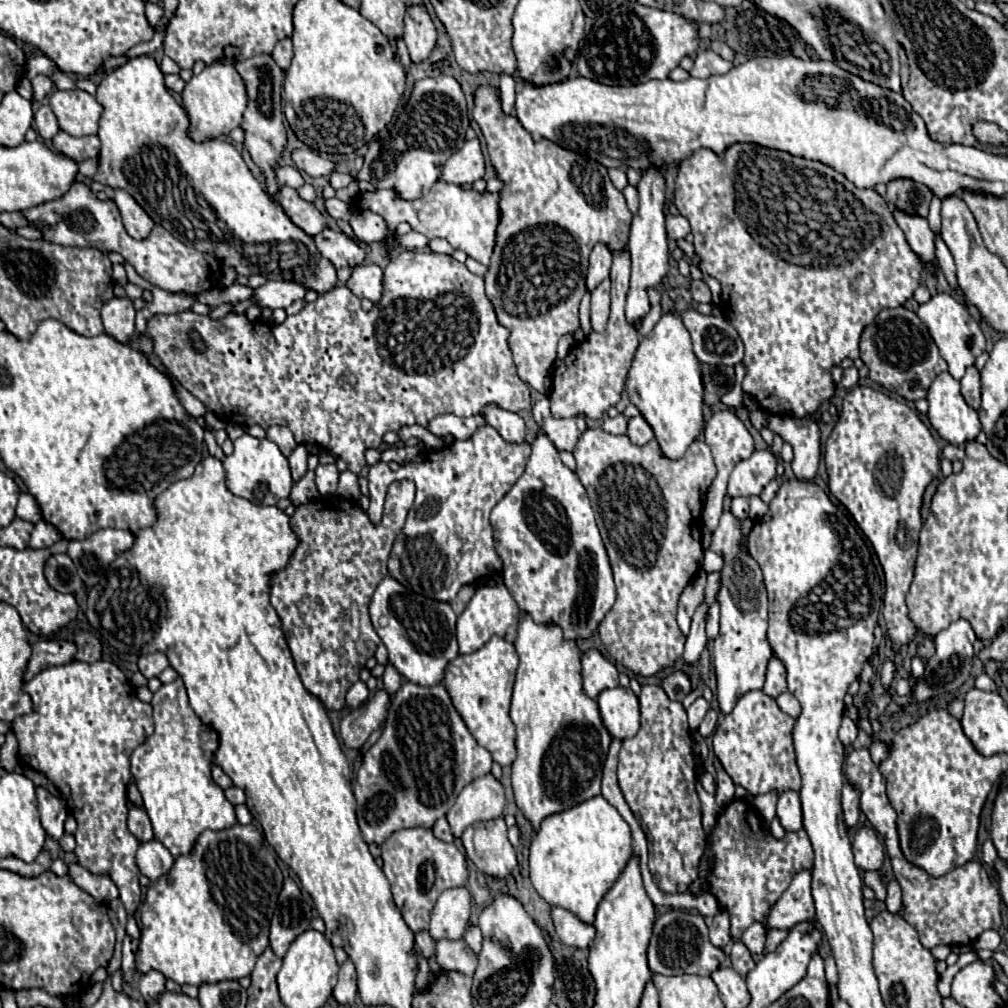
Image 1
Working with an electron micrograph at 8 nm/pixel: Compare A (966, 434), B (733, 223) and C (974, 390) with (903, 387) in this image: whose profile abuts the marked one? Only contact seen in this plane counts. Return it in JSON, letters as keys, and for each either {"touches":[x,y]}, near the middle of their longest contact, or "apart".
{"A":{"touches":[932,382]},"B":{"touches":[872,321]},"C":"apart"}

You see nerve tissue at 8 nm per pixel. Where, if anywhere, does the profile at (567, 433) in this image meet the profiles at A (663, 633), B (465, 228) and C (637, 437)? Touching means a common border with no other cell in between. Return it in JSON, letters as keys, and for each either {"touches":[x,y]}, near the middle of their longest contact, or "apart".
{"A":{"touches":[578,439]},"B":"apart","C":"apart"}

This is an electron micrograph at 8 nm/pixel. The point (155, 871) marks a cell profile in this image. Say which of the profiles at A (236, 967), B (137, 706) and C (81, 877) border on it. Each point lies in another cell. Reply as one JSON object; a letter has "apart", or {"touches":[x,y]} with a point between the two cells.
{"A":{"touches":[165,873]},"B":{"touches":[135,860]},"C":"apart"}

